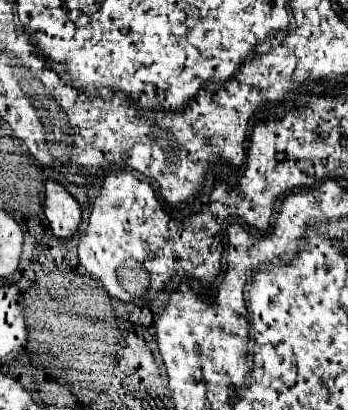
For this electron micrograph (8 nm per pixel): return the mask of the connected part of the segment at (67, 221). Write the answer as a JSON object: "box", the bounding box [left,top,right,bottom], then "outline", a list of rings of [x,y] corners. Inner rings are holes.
{"box":[45,179,81,237],"outline":[[[49,179],[45,183],[45,217],[57,237],[71,237],[81,223],[79,203],[65,191],[63,185]]]}

